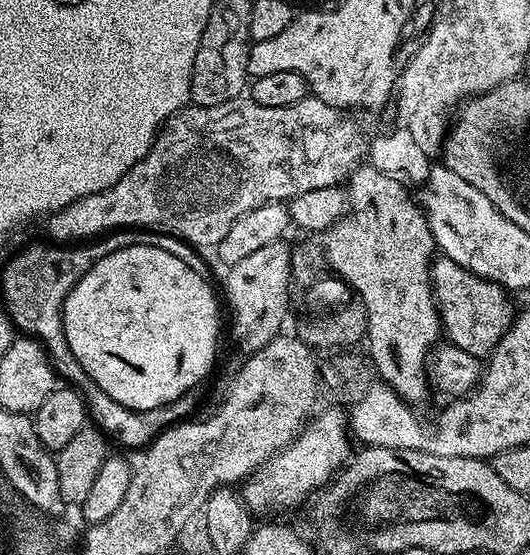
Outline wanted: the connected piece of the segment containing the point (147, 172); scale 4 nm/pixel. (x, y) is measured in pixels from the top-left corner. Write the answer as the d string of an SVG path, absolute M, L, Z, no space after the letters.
M244 96L237 98L234 102L214 104L213 106L189 104L183 110L179 110L177 114L171 114L168 117L168 121L157 130L156 138L152 142L152 147L146 152L146 156L142 156L142 160L138 164L134 164L134 168L130 168L130 172L126 172L126 176L122 176L122 180L118 180L118 184L114 184L108 190L80 198L74 204L47 215L48 234L52 237L49 239L60 244L72 244L77 240L95 239L97 236L103 236L113 230L139 228L155 230L160 236L181 238L183 242L197 248L205 248L204 246L214 248L220 243L222 236L226 236L230 224L234 224L234 220L238 220L238 216L246 216L246 212L254 212L254 208L262 208L262 204L287 203L294 196L298 196L302 192L311 192L313 188L330 188L341 185L353 170L361 165L360 157L364 154L364 134L360 131L359 124L351 116L353 116L351 113L338 107L332 107L313 96L298 100L298 104L290 104L286 108L262 108L262 104Z

